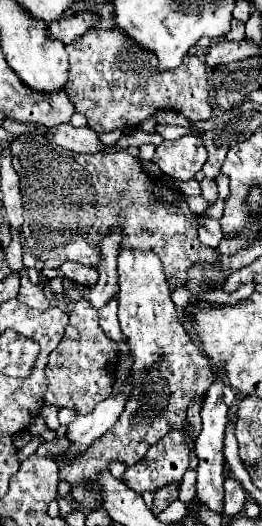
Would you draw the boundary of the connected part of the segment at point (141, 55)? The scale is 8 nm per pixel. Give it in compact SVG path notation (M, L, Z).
M91 29L81 39L67 45L67 53L69 79L65 93L75 105L75 111L83 113L89 127L97 133L115 129L127 133L161 109L179 111L189 121L211 117L209 75L196 55L186 55L179 68L161 71L159 59L149 49L139 47L129 35L117 29Z

